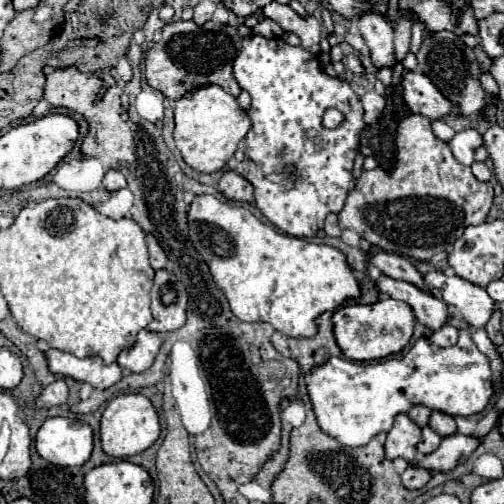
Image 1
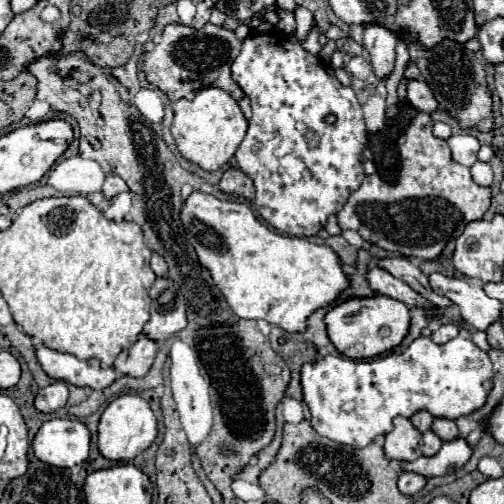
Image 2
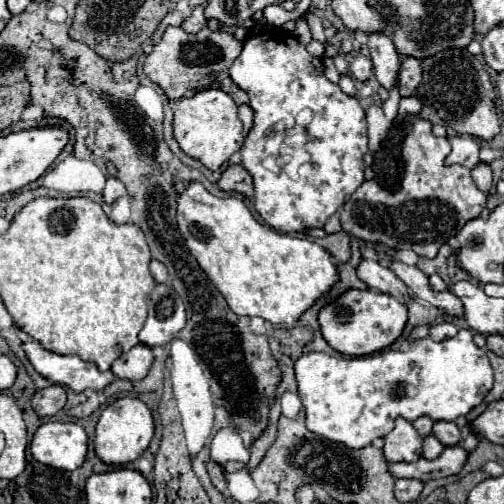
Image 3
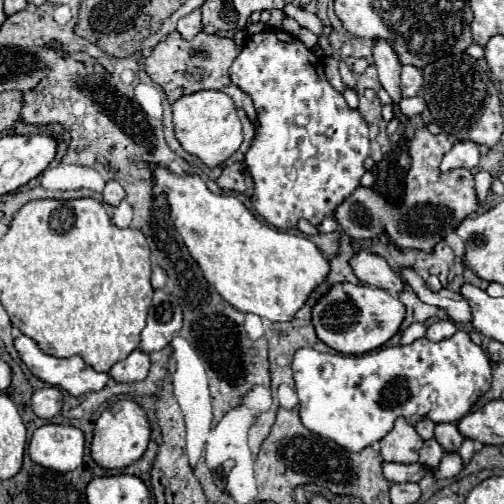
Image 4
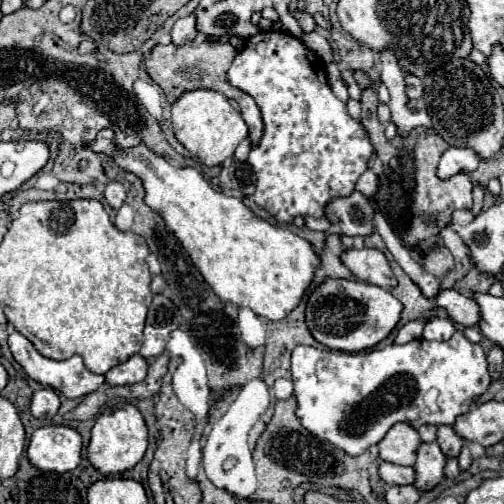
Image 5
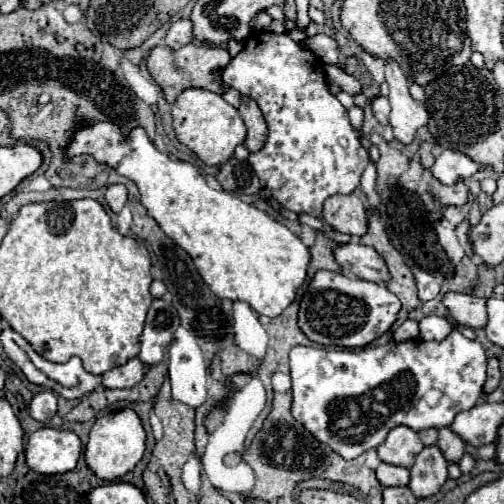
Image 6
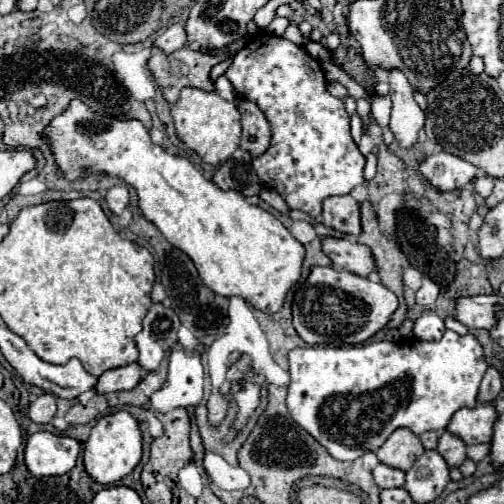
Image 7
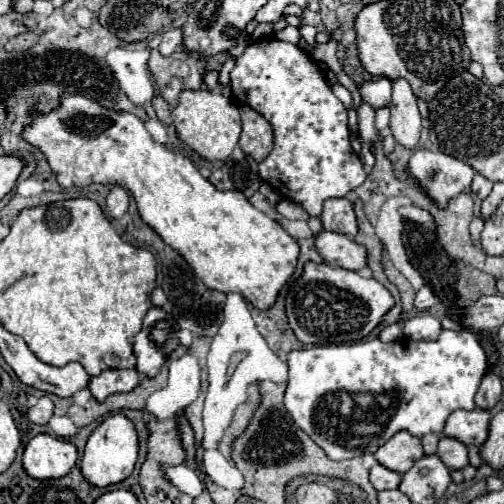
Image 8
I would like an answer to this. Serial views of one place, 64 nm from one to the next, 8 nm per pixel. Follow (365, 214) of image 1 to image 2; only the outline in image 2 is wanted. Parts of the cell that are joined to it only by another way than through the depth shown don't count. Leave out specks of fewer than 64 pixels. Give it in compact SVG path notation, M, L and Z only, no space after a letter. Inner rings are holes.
M418 112L416 114L416 118L410 122L410 126L408 126L408 130L398 138L398 148L400 148L400 154L402 154L402 170L400 170L400 174L398 174L398 182L396 184L386 184L382 178L380 178L380 174L372 174L372 176L366 176L364 178L364 182L362 182L362 186L356 190L356 192L352 192L352 196L348 198L348 204L342 208L342 212L338 214L338 224L340 224L340 228L342 230L356 230L366 242L370 242L370 244L376 244L376 246L380 246L380 248L384 248L384 250L388 250L388 252L396 252L396 254L400 254L400 256L418 256L418 258L422 258L422 260L434 260L442 250L444 250L444 246L450 242L450 240L456 240L462 232L464 232L464 226L468 224L468 222L472 222L472 220L480 220L482 216L484 216L484 212L488 210L488 206L490 206L490 188L482 188L482 186L478 186L474 180L472 180L472 176L470 176L470 168L466 168L466 166L462 166L462 164L456 164L454 160L452 160L452 156L450 156L450 148L448 148L448 144L446 144L446 140L440 140L440 138L436 138L434 134L432 134L432 118L430 118L430 114L426 114L426 112Z

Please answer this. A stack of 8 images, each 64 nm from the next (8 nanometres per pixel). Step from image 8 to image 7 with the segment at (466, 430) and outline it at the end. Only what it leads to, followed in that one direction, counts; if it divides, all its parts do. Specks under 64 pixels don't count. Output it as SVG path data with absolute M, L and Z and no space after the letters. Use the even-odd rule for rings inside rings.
M482 404L474 408L462 408L454 412L446 430L466 444L484 444L492 438L492 426L498 412L492 404Z

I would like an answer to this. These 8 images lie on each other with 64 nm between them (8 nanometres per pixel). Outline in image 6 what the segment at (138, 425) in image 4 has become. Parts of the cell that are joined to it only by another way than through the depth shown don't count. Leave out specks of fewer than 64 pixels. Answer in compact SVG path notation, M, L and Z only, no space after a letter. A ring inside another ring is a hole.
M124 408L124 410L114 412L112 416L106 414L96 420L96 424L90 430L90 440L86 444L84 458L86 458L88 468L100 480L112 482L116 478L122 478L126 472L130 472L142 460L142 454L146 448L144 442L146 442L146 434L144 434L138 414L132 408Z

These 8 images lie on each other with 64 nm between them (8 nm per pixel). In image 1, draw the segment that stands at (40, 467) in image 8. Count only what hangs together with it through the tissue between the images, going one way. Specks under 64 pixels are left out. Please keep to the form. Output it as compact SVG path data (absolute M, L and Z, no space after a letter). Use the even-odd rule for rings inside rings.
M48 418L34 440L36 452L56 466L82 466L92 454L92 428L76 418Z

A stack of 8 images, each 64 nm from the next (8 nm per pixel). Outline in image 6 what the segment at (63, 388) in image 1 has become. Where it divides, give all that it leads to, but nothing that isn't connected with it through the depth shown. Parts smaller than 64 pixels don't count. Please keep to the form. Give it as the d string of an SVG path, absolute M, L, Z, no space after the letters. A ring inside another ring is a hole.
M50 390L41 391L30 402L30 416L38 422L50 422L57 413L57 409L57 395ZM50 408L54 408L54 410L50 410Z

